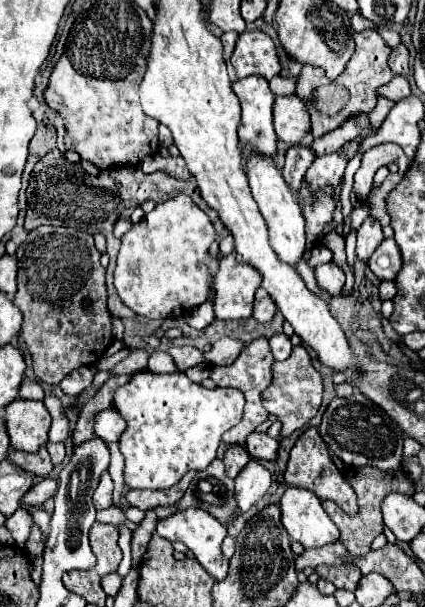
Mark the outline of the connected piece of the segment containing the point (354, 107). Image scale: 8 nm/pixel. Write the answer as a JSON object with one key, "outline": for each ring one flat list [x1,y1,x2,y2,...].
{"outline":[[361,31,361,33,355,33,355,53,353,53,353,57,351,57,349,63,347,63,347,71,341,73,341,75,335,79,335,83,339,83,339,85,343,85,345,89,349,89,349,93,351,93,349,107,347,107,347,111,341,113,341,121,339,121,339,123,335,121,333,125,331,125,331,123,323,123,325,119,313,113,313,115,311,115,311,119,313,119,313,129,311,129,313,139,319,139,321,135,325,135,325,133,337,129,337,127,345,121,345,117,353,117,353,115,359,115,359,113,371,113,371,111,373,111,373,107,377,105,375,89,377,89,379,85,385,85,385,83,389,83,389,81,393,79,393,71,387,67,389,55,391,55,391,47,383,41,383,37,381,37,377,31]]}

